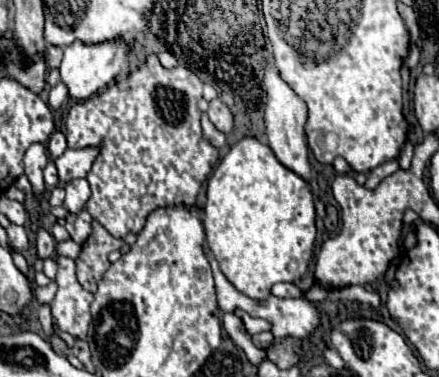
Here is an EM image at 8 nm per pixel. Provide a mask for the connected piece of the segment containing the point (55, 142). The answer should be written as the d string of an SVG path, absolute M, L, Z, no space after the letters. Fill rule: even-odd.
M54 132L50 136L50 140L48 140L48 152L50 152L50 156L56 160L58 156L64 154L64 150L66 150L66 138L64 138L64 134L62 132Z

